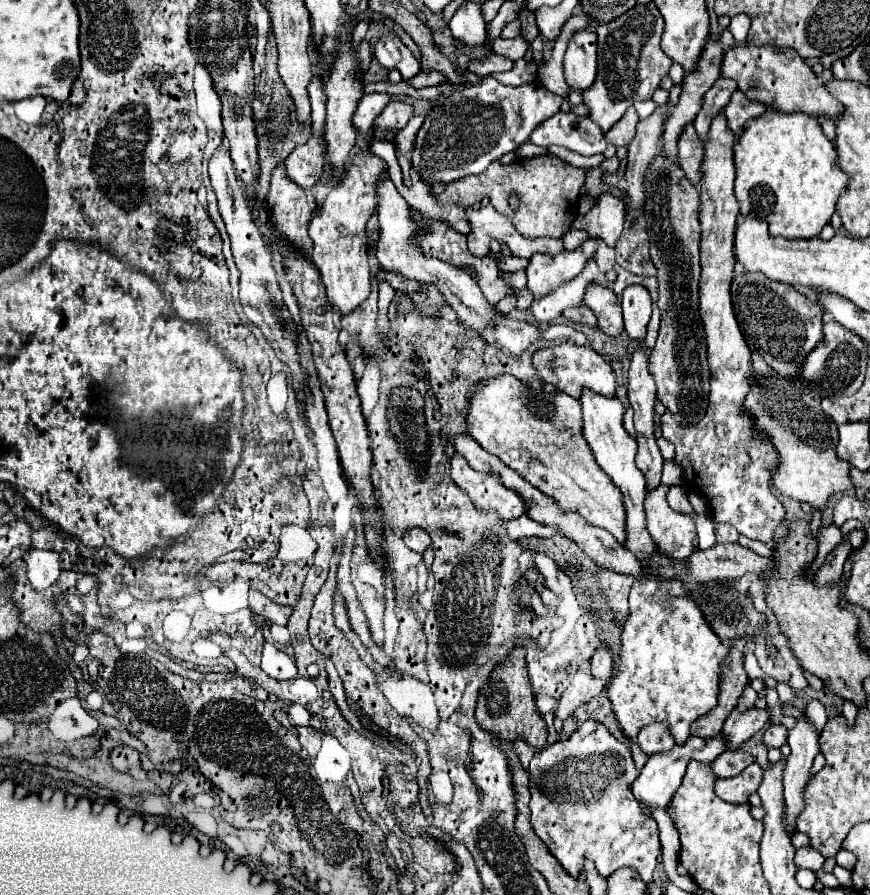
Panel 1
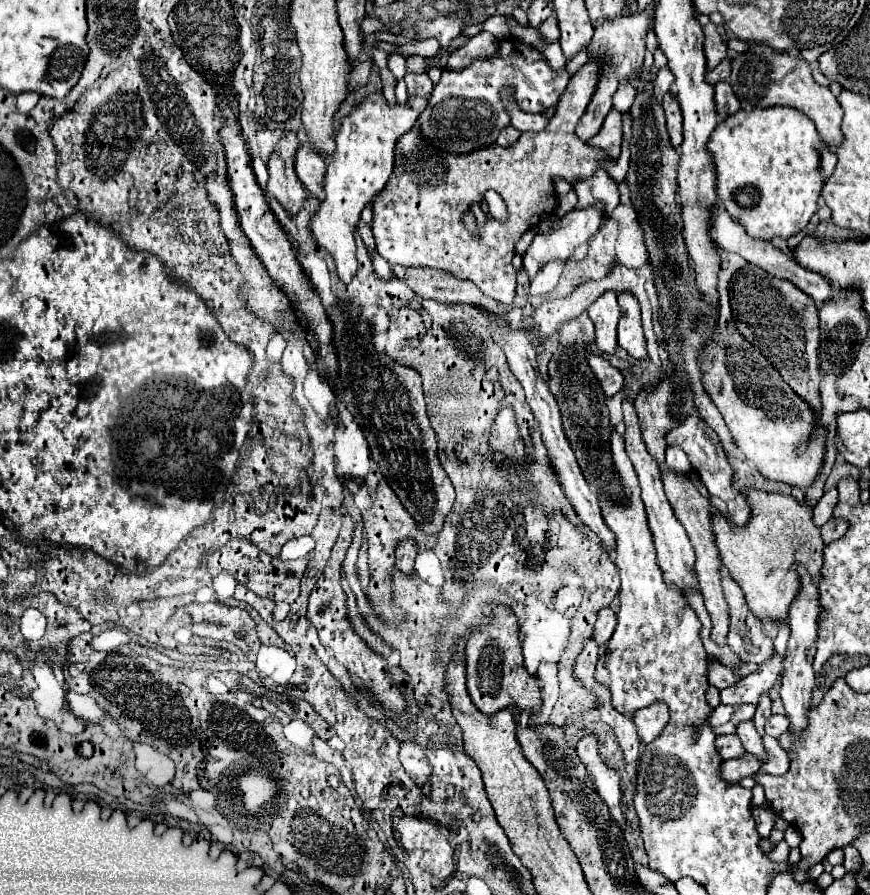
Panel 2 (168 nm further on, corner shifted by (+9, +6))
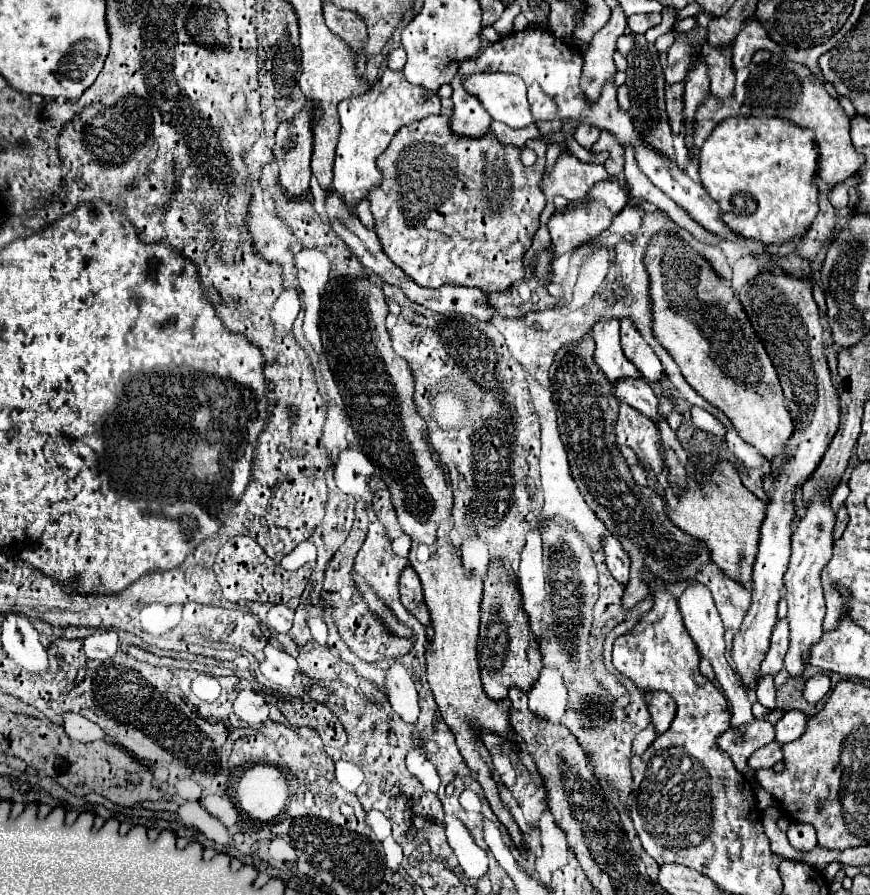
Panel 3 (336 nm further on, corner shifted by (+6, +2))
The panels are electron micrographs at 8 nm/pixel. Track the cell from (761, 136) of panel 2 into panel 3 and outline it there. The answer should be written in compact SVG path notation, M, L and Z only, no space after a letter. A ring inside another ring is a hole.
M736 116L714 128L700 150L700 178L720 204L724 224L744 238L784 244L800 238L818 212L814 132L782 118Z

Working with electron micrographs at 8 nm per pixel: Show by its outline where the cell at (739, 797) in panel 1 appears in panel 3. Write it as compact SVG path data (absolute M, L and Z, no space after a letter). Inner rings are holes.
M770 742L766 746L762 746L760 750L756 750L750 758L748 758L748 768L750 770L760 770L760 768L772 768L778 760L782 760L782 752L780 752L780 744L778 742Z

